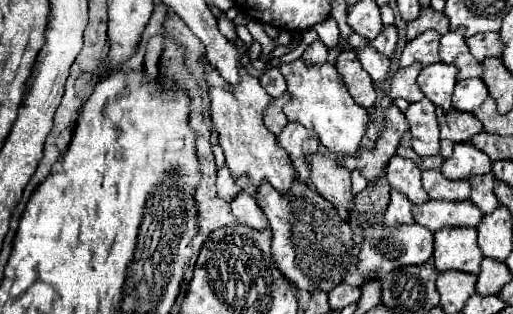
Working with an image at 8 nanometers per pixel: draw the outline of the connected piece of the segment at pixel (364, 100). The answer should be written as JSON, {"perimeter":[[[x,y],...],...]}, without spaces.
{"perimeter":[[[353,49],[339,53],[335,67],[337,67],[339,75],[343,77],[355,103],[369,109],[375,103],[377,93],[375,93],[375,87],[373,87],[369,73],[365,73],[361,61],[357,61],[357,53],[353,53]]]}

